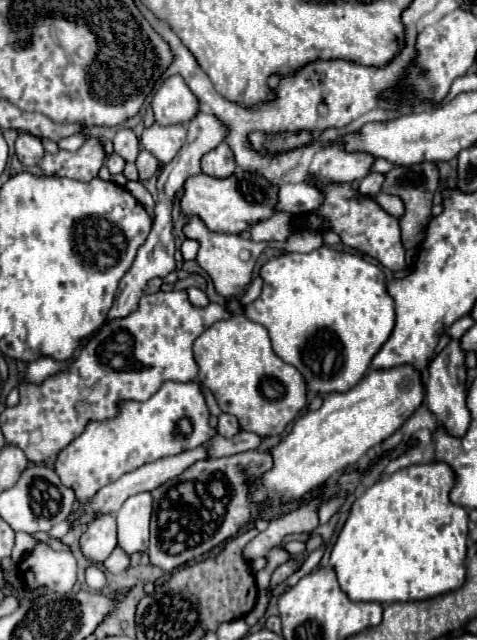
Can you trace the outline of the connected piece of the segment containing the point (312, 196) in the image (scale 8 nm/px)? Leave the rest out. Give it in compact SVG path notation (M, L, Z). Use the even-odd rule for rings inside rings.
M282 185L278 191L278 201L276 201L276 213L292 213L292 215L300 215L312 209L318 209L318 205L322 203L322 193L312 187L312 185Z

